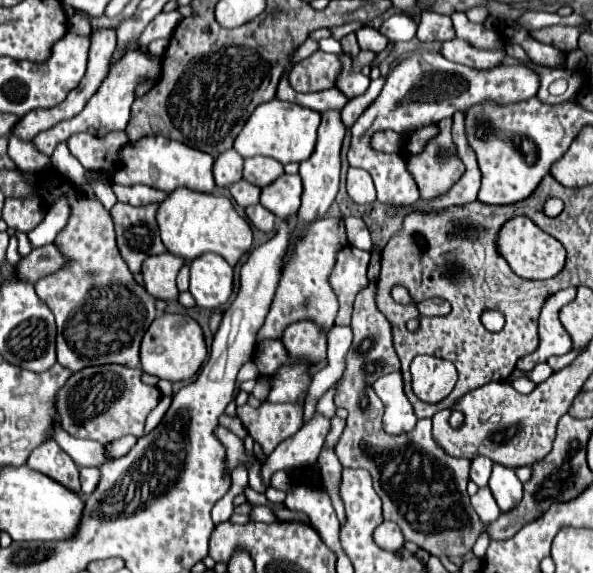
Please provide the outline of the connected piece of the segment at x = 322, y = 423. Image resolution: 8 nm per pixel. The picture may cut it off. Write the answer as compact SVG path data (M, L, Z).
M316 413L314 419L310 423L306 423L296 435L282 441L276 447L276 451L270 453L268 463L262 465L264 483L270 485L270 475L280 469L312 465L320 455L328 429L330 429L330 421Z

